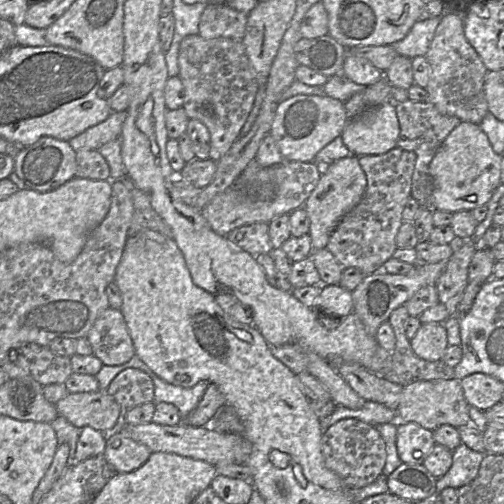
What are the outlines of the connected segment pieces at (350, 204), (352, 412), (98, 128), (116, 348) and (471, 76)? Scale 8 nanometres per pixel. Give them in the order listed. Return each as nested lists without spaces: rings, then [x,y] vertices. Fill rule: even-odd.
[[[357,156],[341,158],[329,164],[328,170],[320,175],[318,184],[303,206],[309,219],[312,251],[326,247],[331,233],[342,218],[361,201],[366,187],[366,175]]]
[[[366,401],[359,409],[349,409],[343,406],[337,406],[331,415],[321,420],[323,433],[331,425],[346,418],[358,419],[372,426],[385,423],[396,423],[398,421],[396,411],[377,402]]]
[[[127,111],[112,112],[103,122],[86,129],[78,136],[69,140],[75,150],[98,150],[104,144],[119,140]]]
[[[111,307],[97,317],[86,338],[92,354],[106,366],[124,364],[135,354],[121,311]]]
[[[448,12],[442,15],[425,57],[430,65],[430,77],[425,87],[428,102],[433,104],[443,115],[454,116],[461,121],[479,124],[489,112],[484,93],[484,78],[488,70],[465,37],[463,17]]]

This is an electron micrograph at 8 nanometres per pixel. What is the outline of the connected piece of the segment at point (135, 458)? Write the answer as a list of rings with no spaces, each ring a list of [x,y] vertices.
[[[112,431],[106,434],[102,456],[114,473],[128,473],[142,466],[151,453],[147,446]]]

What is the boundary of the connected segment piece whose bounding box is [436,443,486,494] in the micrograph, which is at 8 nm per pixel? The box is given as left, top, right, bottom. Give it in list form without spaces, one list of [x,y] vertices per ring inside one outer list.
[[[461,443],[453,450],[453,461],[448,472],[437,479],[436,494],[446,487],[459,488],[474,480],[486,453],[477,452]]]

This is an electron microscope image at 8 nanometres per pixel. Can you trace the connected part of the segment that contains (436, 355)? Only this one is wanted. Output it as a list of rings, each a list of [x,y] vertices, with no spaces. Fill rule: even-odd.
[[[421,323],[415,336],[410,340],[414,353],[426,361],[442,360],[447,348],[447,331],[443,323]]]

